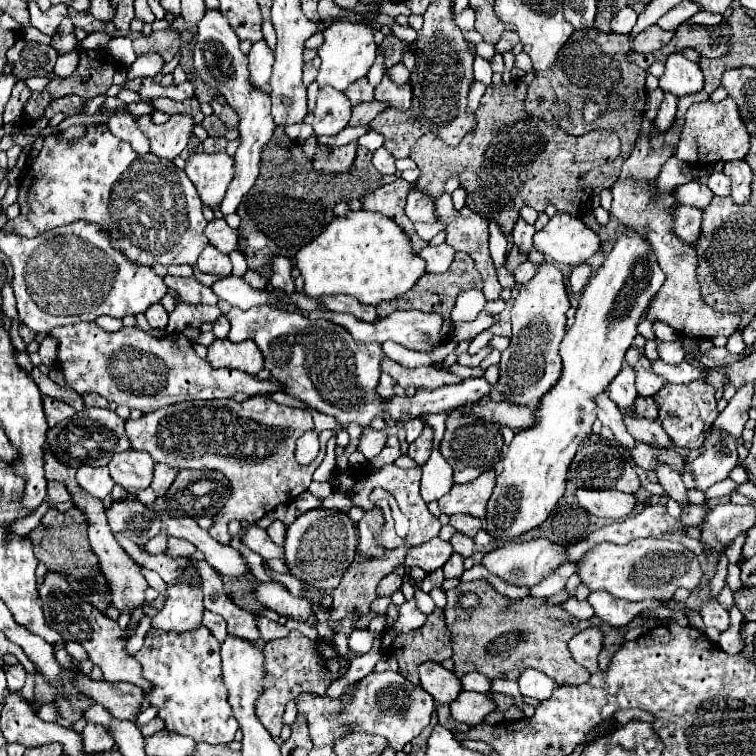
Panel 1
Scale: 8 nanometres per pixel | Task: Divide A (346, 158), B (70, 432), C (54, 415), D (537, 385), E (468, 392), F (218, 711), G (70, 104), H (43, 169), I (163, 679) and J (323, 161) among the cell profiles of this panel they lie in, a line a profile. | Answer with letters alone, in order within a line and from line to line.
A J
B
C
D
E
F I
G
H

